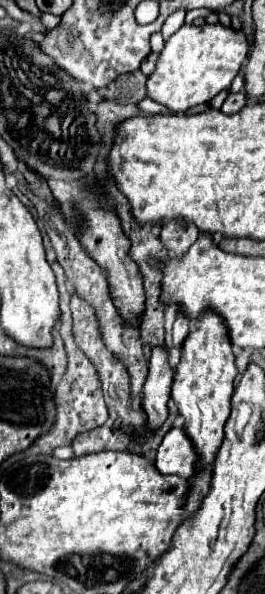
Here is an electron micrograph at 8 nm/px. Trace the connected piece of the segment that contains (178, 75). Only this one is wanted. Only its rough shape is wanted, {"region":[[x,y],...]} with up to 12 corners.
{"region":[[181,26],[147,96],[185,112],[227,90],[249,52],[243,30]]}

